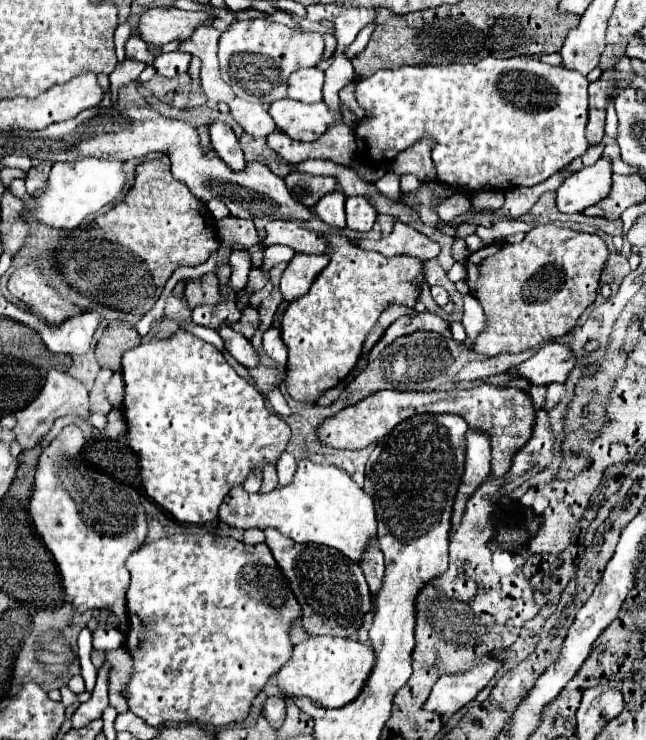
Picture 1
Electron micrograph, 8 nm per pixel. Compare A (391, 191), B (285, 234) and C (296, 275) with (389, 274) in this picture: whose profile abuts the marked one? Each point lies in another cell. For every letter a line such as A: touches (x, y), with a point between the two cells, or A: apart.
A: apart
B: touches (327, 243)
C: touches (313, 281)

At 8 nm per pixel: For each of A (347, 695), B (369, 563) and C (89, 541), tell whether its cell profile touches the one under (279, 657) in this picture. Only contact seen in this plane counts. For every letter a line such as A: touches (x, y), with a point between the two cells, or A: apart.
A: touches (287, 661)
B: apart
C: touches (128, 584)

